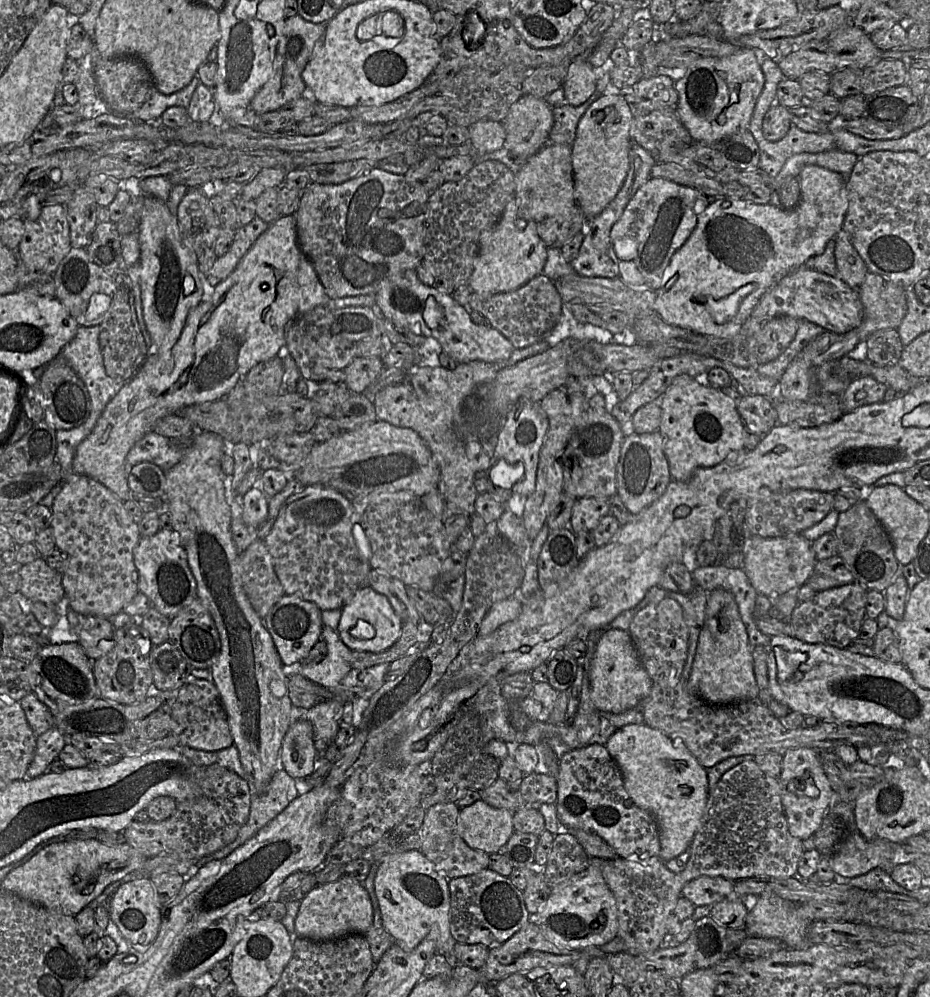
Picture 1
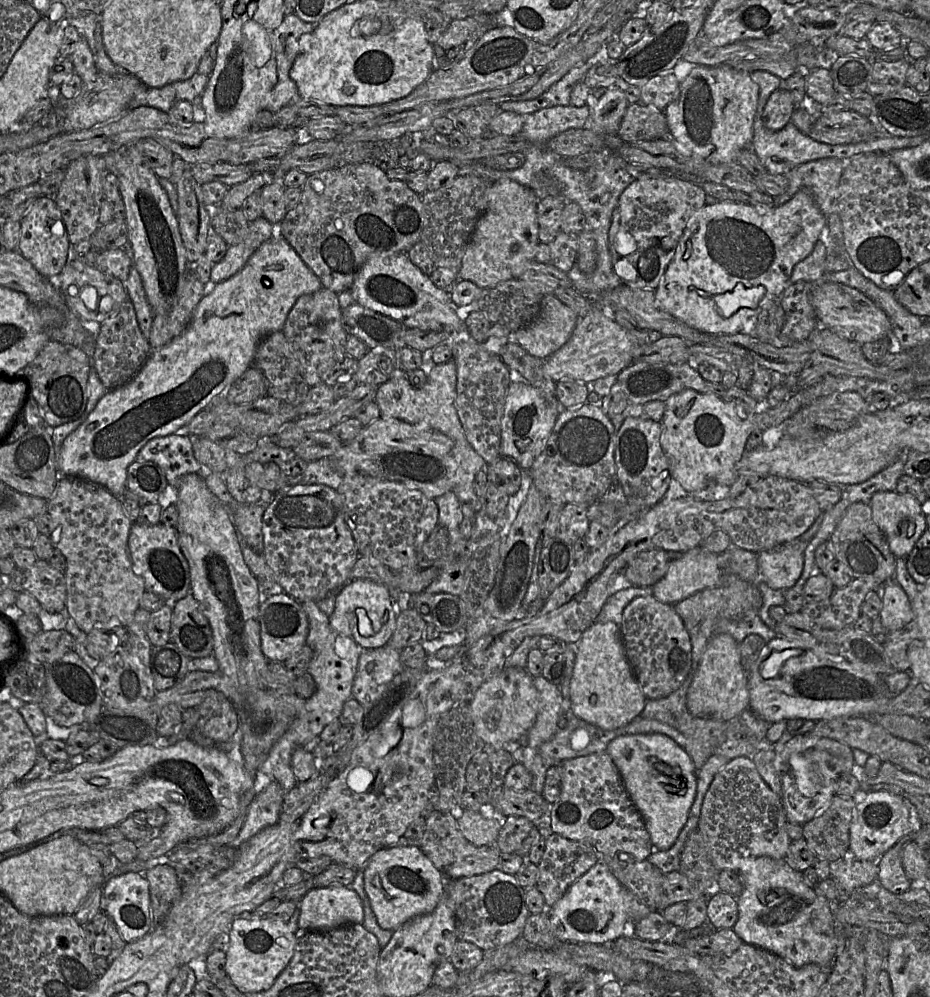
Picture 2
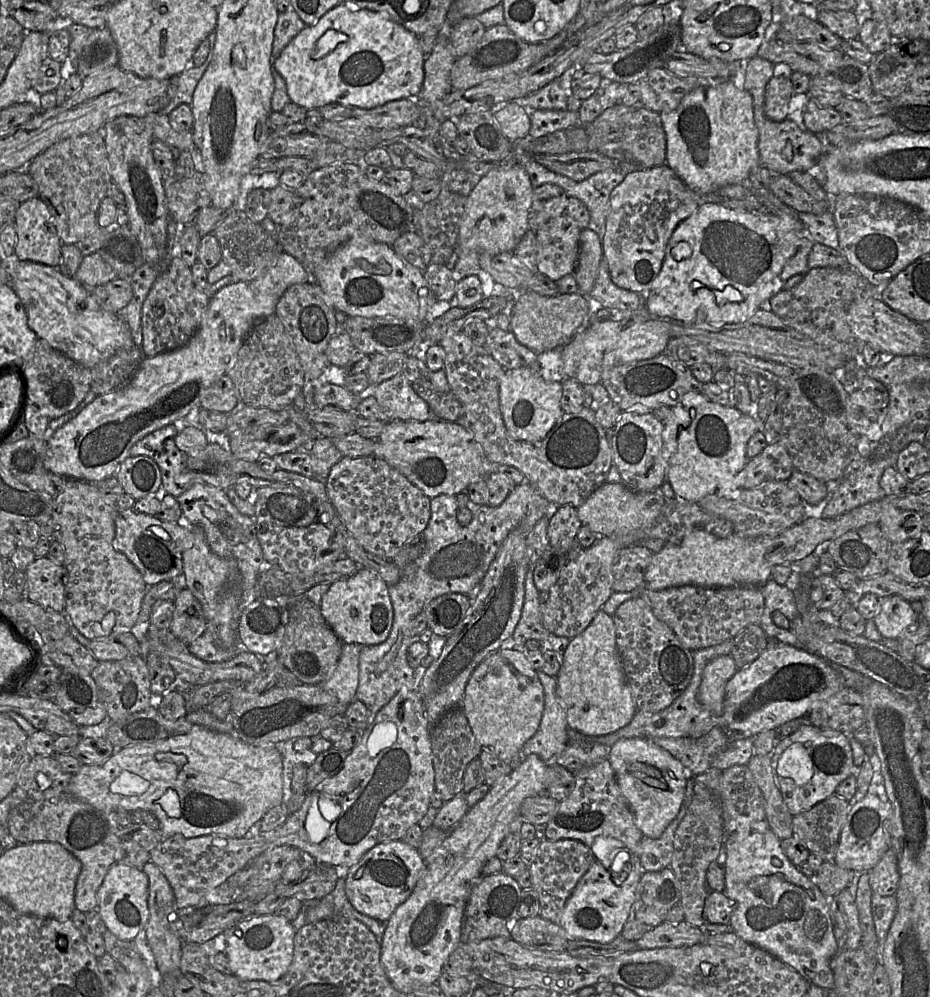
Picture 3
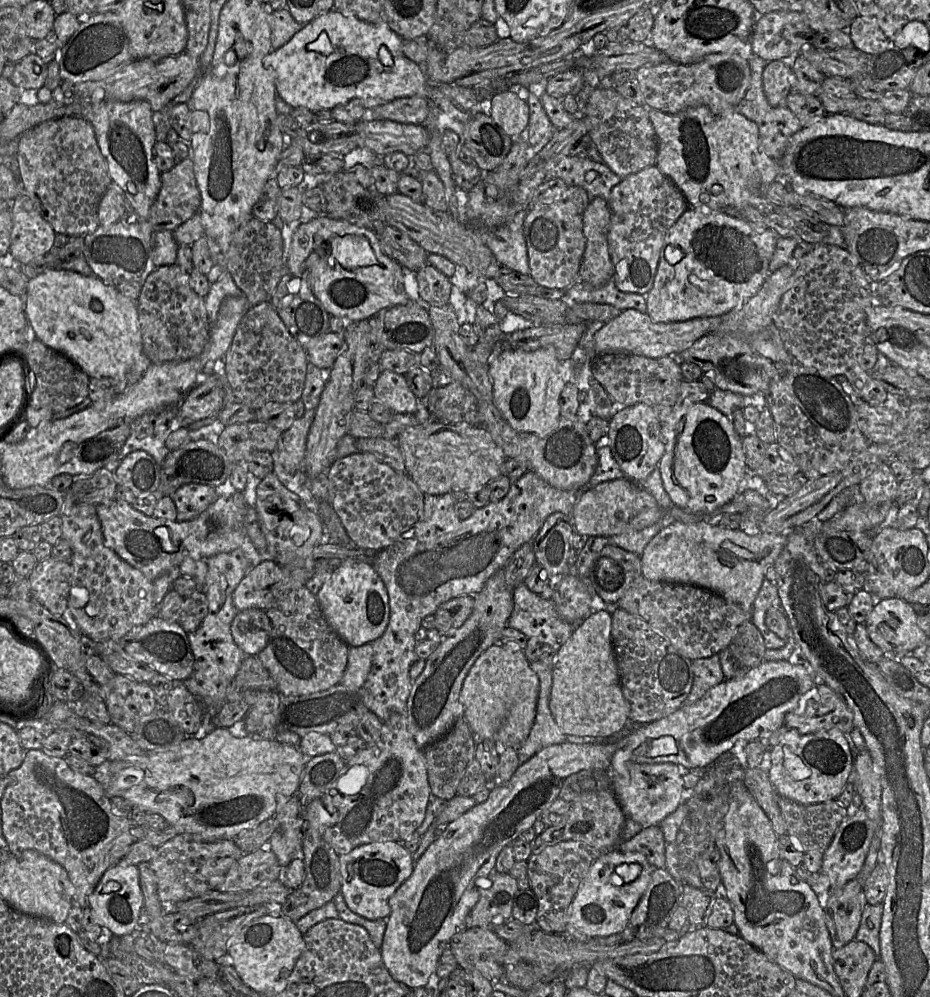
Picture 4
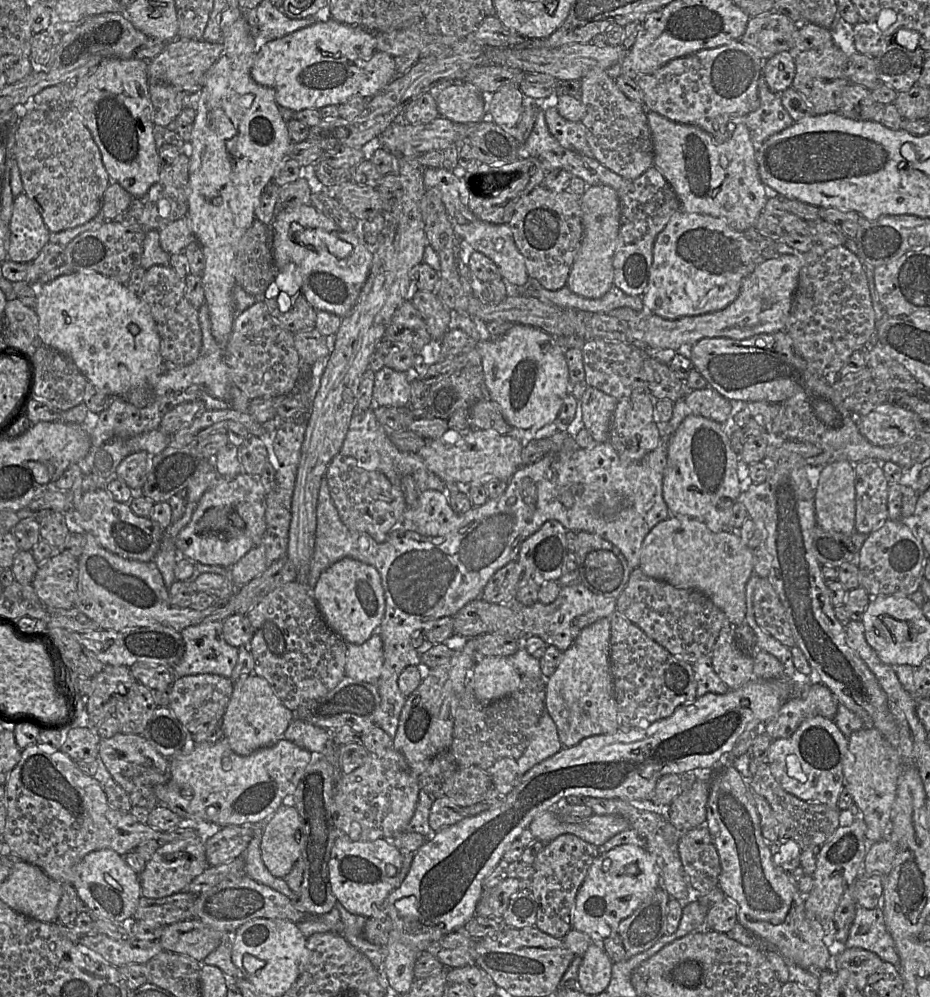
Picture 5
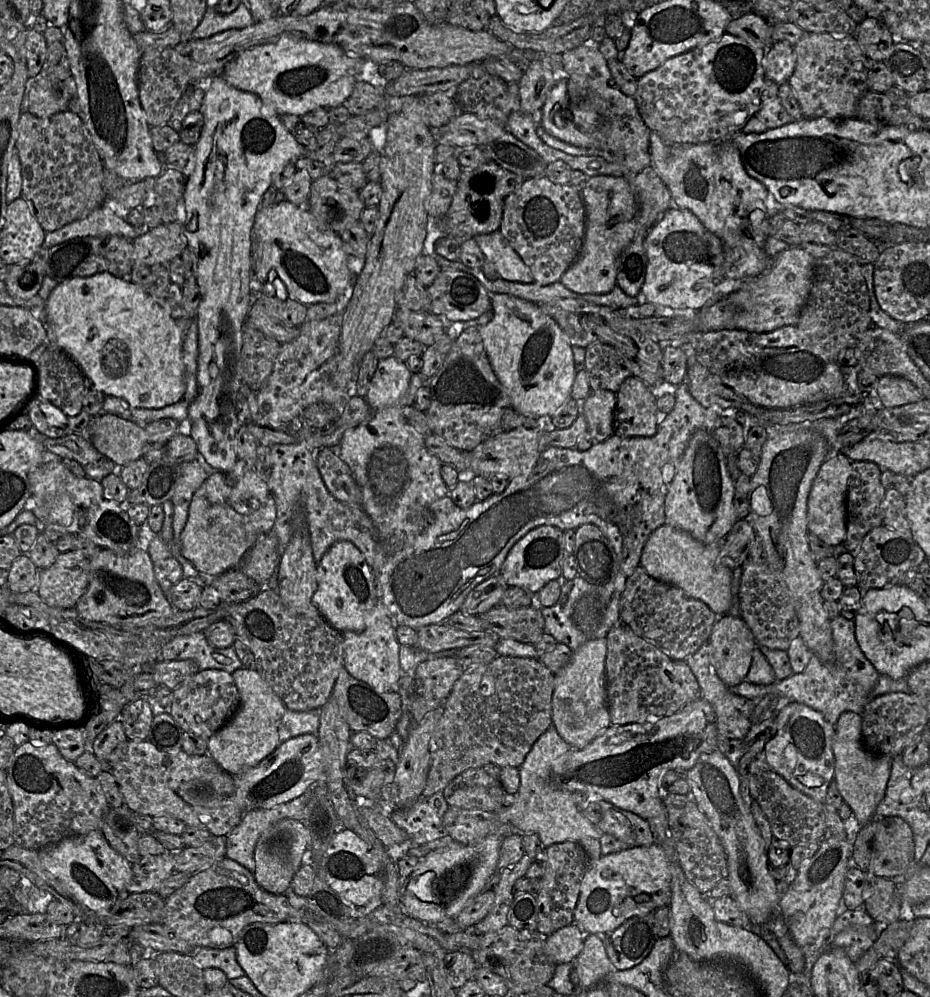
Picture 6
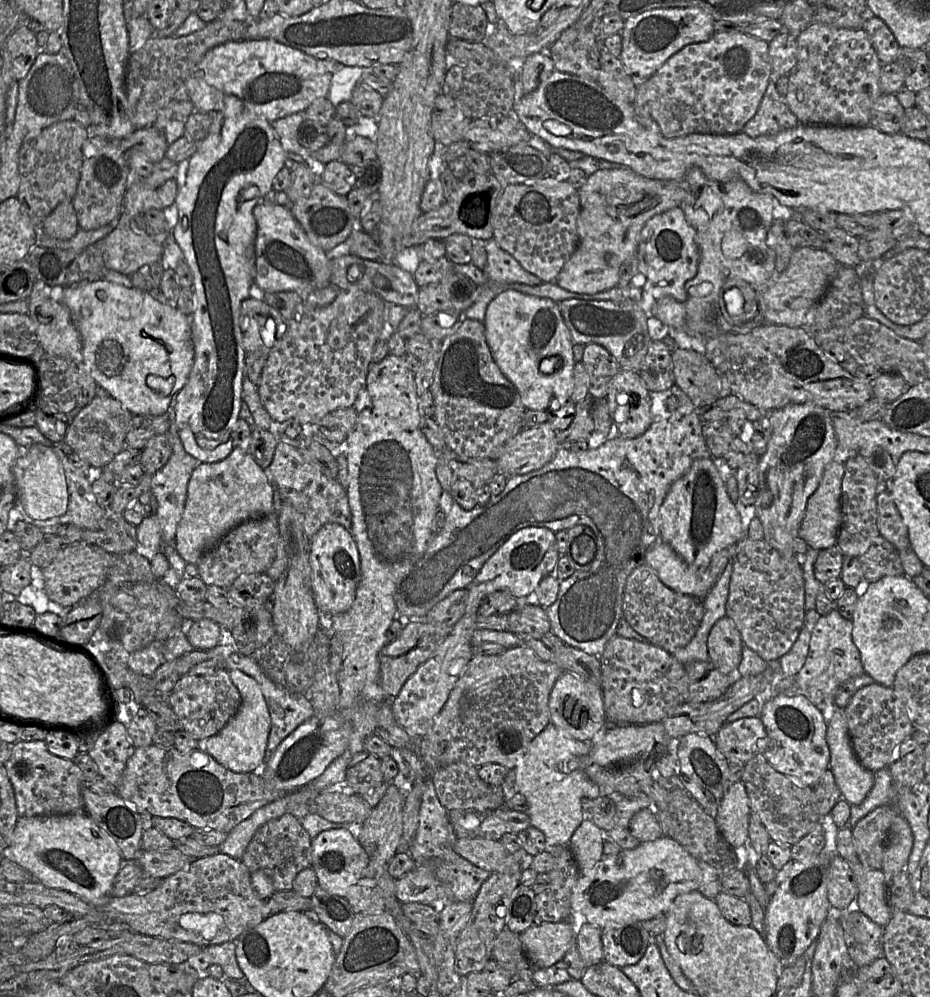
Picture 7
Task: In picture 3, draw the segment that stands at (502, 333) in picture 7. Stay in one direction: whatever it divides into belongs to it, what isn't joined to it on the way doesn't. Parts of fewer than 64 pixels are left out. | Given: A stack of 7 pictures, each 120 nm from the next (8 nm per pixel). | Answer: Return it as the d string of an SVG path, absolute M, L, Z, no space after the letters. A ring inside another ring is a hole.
M520 367L506 370L500 381L499 403L509 436L526 442L543 440L563 414L561 396L561 382L546 381L532 368Z

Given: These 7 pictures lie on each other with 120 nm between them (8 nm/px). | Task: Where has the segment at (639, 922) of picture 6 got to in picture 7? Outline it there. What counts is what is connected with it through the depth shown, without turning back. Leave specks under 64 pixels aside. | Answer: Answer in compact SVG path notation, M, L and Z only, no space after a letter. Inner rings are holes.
M643 922L602 929L604 960L622 968L638 963L652 943L652 935Z

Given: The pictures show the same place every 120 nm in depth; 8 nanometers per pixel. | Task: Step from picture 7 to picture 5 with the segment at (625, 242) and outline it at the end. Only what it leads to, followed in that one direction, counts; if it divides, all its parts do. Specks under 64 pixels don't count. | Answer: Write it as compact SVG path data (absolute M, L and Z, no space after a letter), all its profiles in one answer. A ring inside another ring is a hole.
M606 185L588 186L580 198L582 240L566 286L576 295L589 299L603 297L613 285L613 257L620 228L620 202L616 190Z

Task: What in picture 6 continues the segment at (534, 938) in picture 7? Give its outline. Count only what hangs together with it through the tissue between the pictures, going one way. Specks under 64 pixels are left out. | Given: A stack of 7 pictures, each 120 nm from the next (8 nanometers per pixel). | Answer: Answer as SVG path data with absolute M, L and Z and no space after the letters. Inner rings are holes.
M572 923L545 936L545 952L557 964L570 962L578 957L589 934L581 932L577 924Z

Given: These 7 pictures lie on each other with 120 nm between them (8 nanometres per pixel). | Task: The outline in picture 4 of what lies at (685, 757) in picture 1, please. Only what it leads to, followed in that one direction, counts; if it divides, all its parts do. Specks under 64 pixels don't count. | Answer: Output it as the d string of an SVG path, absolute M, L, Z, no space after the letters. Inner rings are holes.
M618 749L612 758L609 769L611 787L624 814L638 822L642 828L659 824L679 806L685 795L682 774L684 771L672 763L639 764L630 762L628 753Z

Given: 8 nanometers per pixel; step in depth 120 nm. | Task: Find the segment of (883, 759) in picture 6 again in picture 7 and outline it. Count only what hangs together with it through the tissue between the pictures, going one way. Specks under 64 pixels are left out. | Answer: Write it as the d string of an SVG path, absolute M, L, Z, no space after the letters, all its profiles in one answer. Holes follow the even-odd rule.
M834 707L826 742L830 752L829 768L842 798L850 805L862 803L874 785L874 772L865 769L853 751L844 709Z

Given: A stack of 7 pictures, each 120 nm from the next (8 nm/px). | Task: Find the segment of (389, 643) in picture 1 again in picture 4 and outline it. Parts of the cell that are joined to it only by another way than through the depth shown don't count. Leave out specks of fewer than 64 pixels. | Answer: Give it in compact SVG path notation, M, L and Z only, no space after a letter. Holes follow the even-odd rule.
M343 562L333 570L316 596L328 624L350 647L373 642L387 628L390 618L389 595L382 578L370 562Z

